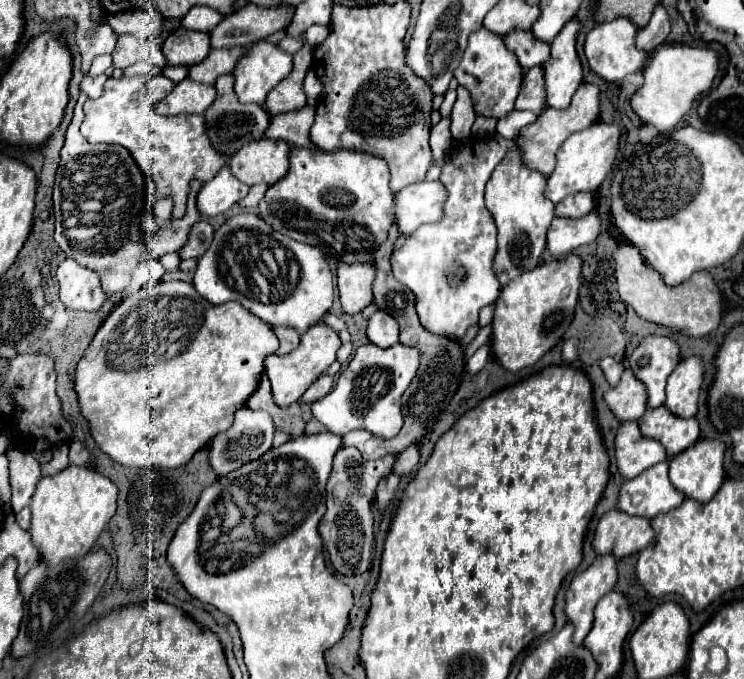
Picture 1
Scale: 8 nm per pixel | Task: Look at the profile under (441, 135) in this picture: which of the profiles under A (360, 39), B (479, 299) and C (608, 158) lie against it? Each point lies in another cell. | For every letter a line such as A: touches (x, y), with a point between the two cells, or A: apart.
A: touches (429, 145)
B: touches (444, 157)
C: apart

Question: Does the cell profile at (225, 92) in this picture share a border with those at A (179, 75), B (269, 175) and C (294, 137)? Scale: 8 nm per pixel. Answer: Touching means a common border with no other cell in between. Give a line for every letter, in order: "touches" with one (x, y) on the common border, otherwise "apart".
A: apart
B: touches (245, 144)
C: touches (267, 128)

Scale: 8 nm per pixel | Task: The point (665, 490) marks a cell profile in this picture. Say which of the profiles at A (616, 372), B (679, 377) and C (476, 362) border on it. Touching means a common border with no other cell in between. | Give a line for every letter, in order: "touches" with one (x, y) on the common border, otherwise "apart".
A: apart
B: apart
C: apart

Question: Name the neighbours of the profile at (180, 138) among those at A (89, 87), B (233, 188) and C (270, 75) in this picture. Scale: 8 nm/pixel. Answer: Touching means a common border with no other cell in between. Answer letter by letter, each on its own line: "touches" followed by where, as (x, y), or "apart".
A: touches (102, 94)
B: touches (215, 175)
C: apart

